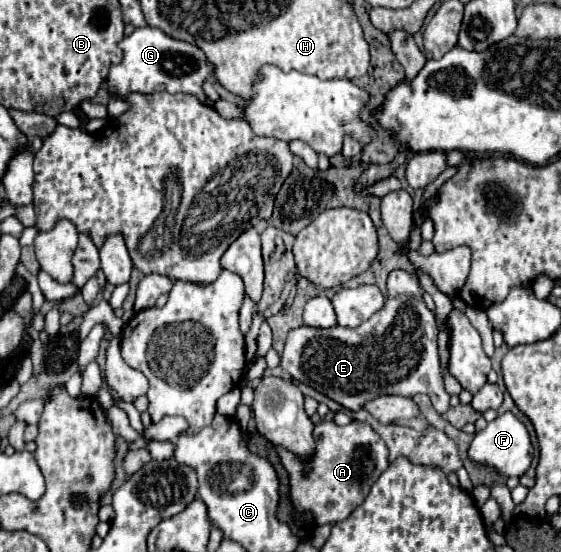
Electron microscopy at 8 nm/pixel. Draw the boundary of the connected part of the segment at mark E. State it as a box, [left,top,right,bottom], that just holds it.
[280,270,450,414]

